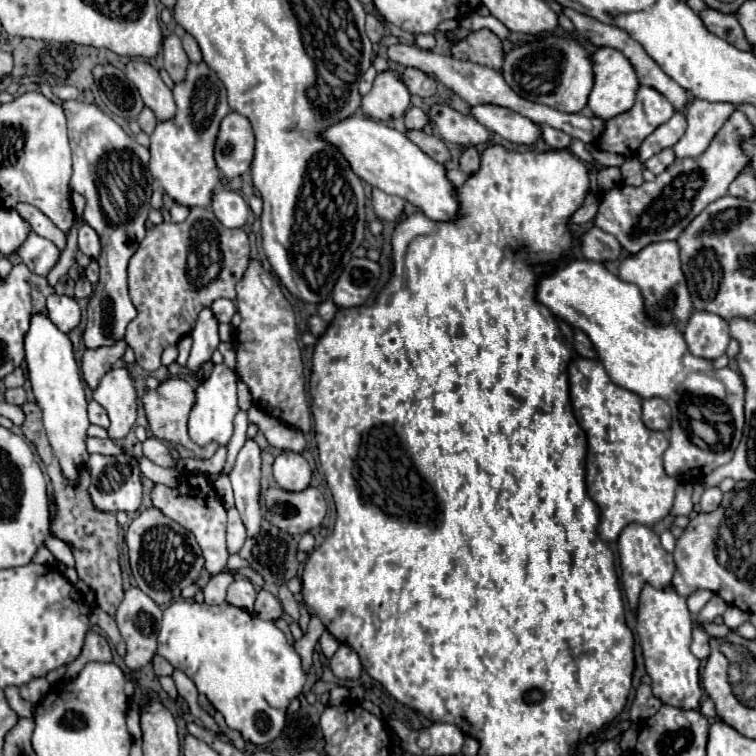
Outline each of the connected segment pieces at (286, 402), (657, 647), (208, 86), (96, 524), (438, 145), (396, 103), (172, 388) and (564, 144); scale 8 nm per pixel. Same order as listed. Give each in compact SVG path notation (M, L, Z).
M250 261L242 281L236 285L236 291L236 309L242 315L242 323L236 333L238 379L248 383L252 399L260 409L292 427L298 427L302 433L308 433L312 419L304 389L302 353L296 339L296 319L290 303L282 295L278 279L262 269L258 261Z
M650 583L644 585L638 599L638 623L636 631L644 651L644 665L652 677L652 691L662 703L698 709L702 687L700 687L700 661L690 653L692 643L692 617L686 605L686 597L680 597L672 587L656 589Z
M202 61L190 63L184 81L174 83L176 117L160 121L150 135L150 171L162 183L164 191L186 207L210 207L212 193L222 179L214 161L214 145L220 121L230 113L226 87L218 75Z
M24 403L22 405L26 413L26 421L22 425L24 437L30 439L30 443L36 447L40 459L46 465L46 471L50 475L52 487L54 487L54 501L56 501L56 517L52 519L52 535L60 537L72 547L72 553L76 557L76 571L80 579L96 591L98 605L102 611L106 611L110 617L116 615L116 609L120 601L124 599L124 589L122 589L122 573L118 565L118 521L116 513L104 513L92 505L92 497L88 497L88 485L90 485L90 473L86 469L80 471L80 485L72 487L68 479L62 475L60 465L56 455L52 453L52 447L46 439L44 427L42 427L42 411L36 403Z
M408 131L406 133L408 139L412 139L424 153L428 153L432 159L446 163L450 161L450 151L446 147L446 143L434 135L426 135L424 131Z
M394 69L376 77L370 93L362 97L362 111L374 121L390 121L402 117L410 105L410 93L404 83L398 81Z
M170 377L170 379L162 381L158 385L158 389L154 389L154 391L152 389L146 389L146 393L142 397L146 419L150 423L150 431L152 431L152 435L156 439L168 441L170 445L182 445L182 447L190 449L200 459L210 459L216 453L218 445L216 443L210 443L208 447L198 447L196 443L190 441L188 431L186 431L186 423L188 423L188 415L190 415L192 403L194 403L194 389L184 379L176 379L176 377Z
M542 127L542 139L552 149L568 149L570 147L570 135L566 135L564 131L552 129L552 127Z

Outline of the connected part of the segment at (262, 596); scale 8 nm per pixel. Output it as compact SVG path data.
M260 591L258 597L256 597L256 605L254 605L254 613L262 619L268 619L268 621L276 621L282 617L282 605L278 601L278 597L274 597L272 593L268 591Z

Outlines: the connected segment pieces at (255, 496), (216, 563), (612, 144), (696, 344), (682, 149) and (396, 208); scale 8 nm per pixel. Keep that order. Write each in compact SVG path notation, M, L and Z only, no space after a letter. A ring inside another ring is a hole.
M246 439L230 473L236 509L242 515L248 537L260 531L260 447L254 439Z
M190 475L186 481L182 481L178 487L166 487L166 485L154 485L152 489L152 505L158 507L166 517L174 519L180 523L184 529L192 531L194 537L198 539L204 559L206 559L206 569L208 573L216 575L224 571L226 561L230 557L226 549L226 511L218 497L214 497L212 489L206 493L198 485L190 485L188 481L198 481L198 483L208 483L206 475Z
M642 85L636 91L636 103L634 103L634 107L630 111L622 113L622 115L616 115L616 117L612 117L612 119L606 121L606 127L604 127L602 135L596 139L596 147L600 151L610 151L610 153L616 153L616 155L622 155L622 157L634 157L636 151L638 151L638 147L642 145L642 141L656 127L660 127L662 123L666 123L672 115L674 115L672 103L662 93L658 93L656 89Z
M694 311L684 329L684 341L692 355L714 361L726 353L730 343L728 323L714 313Z
M694 99L686 111L688 127L682 139L672 147L678 159L684 157L700 157L706 151L714 135L720 131L724 121L734 111L730 103L710 103L702 99Z
M380 189L372 191L372 205L382 221L398 221L404 215L404 199L396 195L388 195Z

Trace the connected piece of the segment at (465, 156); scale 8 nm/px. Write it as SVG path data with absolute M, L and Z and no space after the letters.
M468 147L462 153L462 157L460 157L460 169L464 173L468 173L468 175L472 175L472 173L476 173L480 169L480 153L478 153L476 147Z

